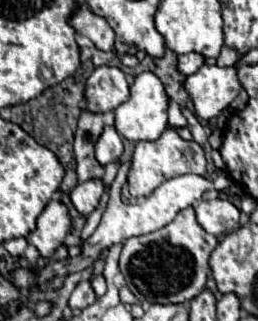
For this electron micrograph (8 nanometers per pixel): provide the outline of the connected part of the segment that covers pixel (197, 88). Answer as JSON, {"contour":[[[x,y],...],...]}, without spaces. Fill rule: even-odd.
{"contour":[[[205,64],[199,72],[187,76],[185,88],[195,104],[195,114],[209,120],[219,116],[237,98],[241,82],[237,80],[235,68]]]}

